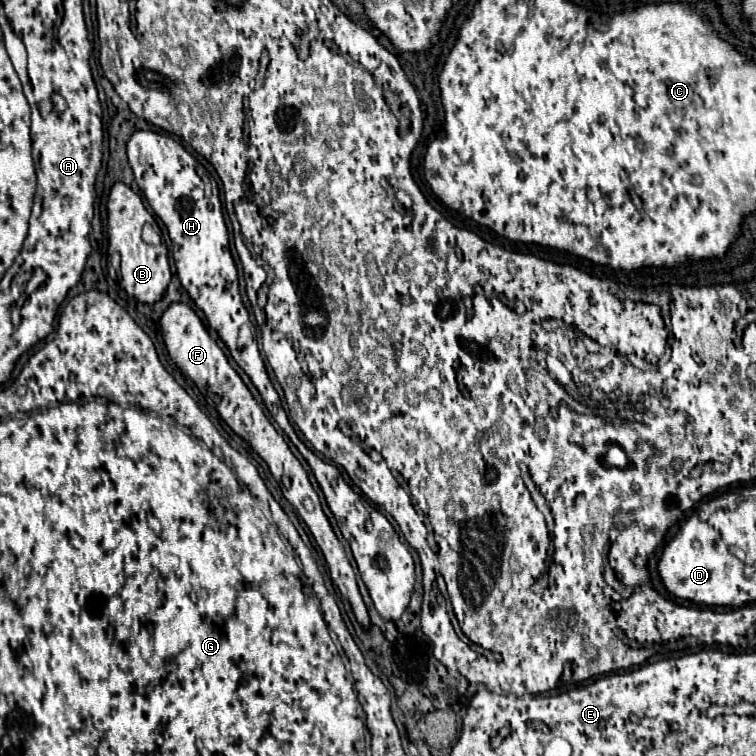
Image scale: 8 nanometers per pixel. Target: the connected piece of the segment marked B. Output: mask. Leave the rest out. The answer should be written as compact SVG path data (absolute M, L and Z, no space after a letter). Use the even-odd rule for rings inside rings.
M116 182L108 196L108 246L112 252L120 252L120 256L122 256L120 286L126 290L128 296L136 298L138 302L154 304L164 296L164 292L170 284L172 272L170 272L167 245L161 242L160 246L148 246L140 238L142 226L146 222L154 222L154 218L146 210L142 198L136 192L132 192L132 188L128 188L126 184Z

